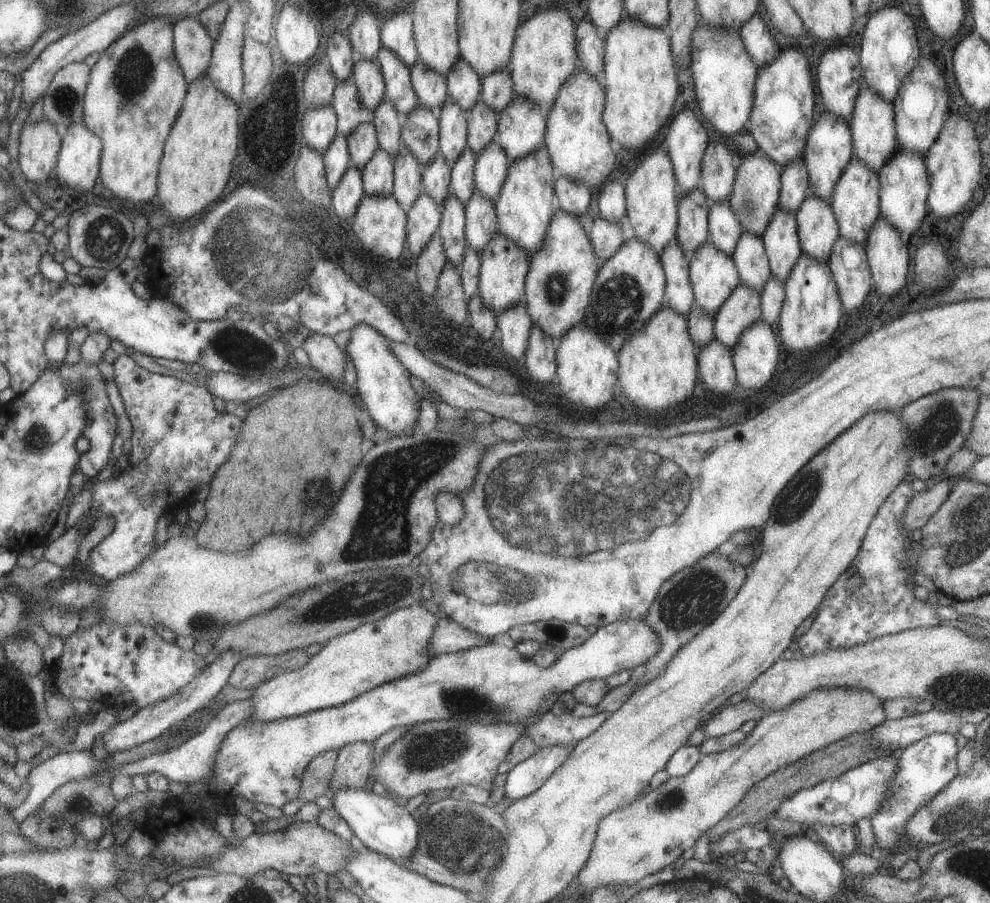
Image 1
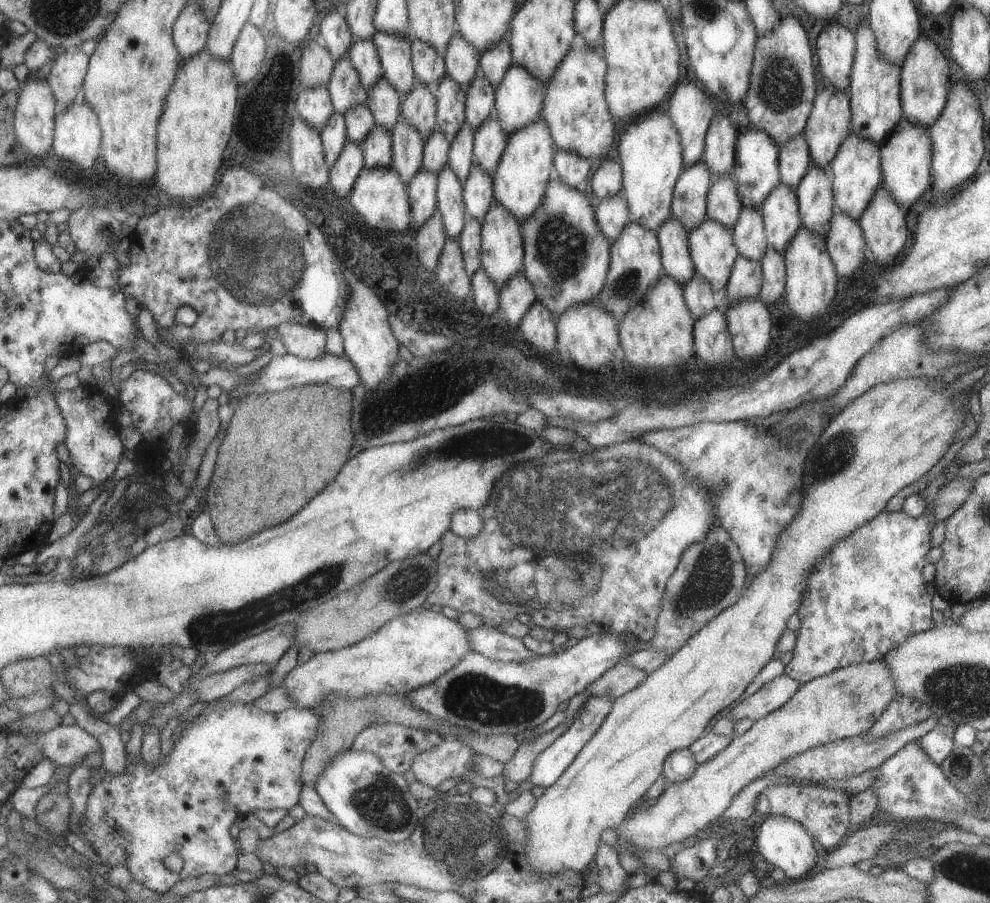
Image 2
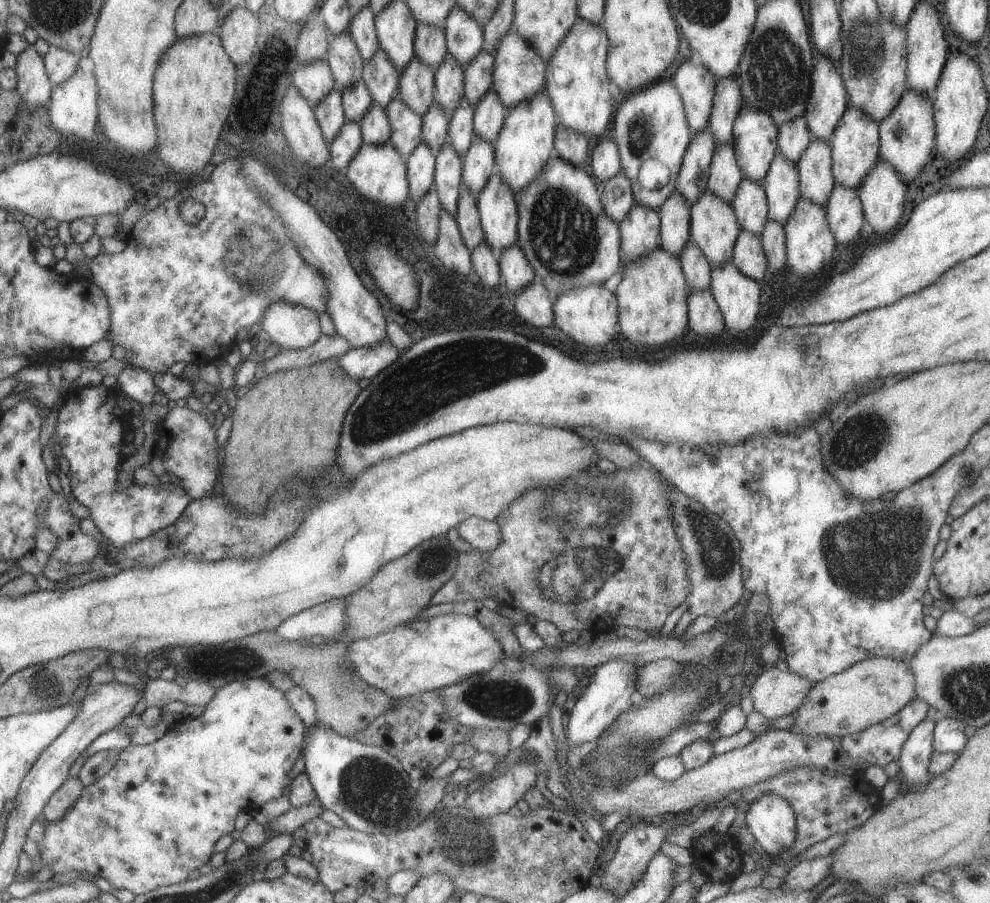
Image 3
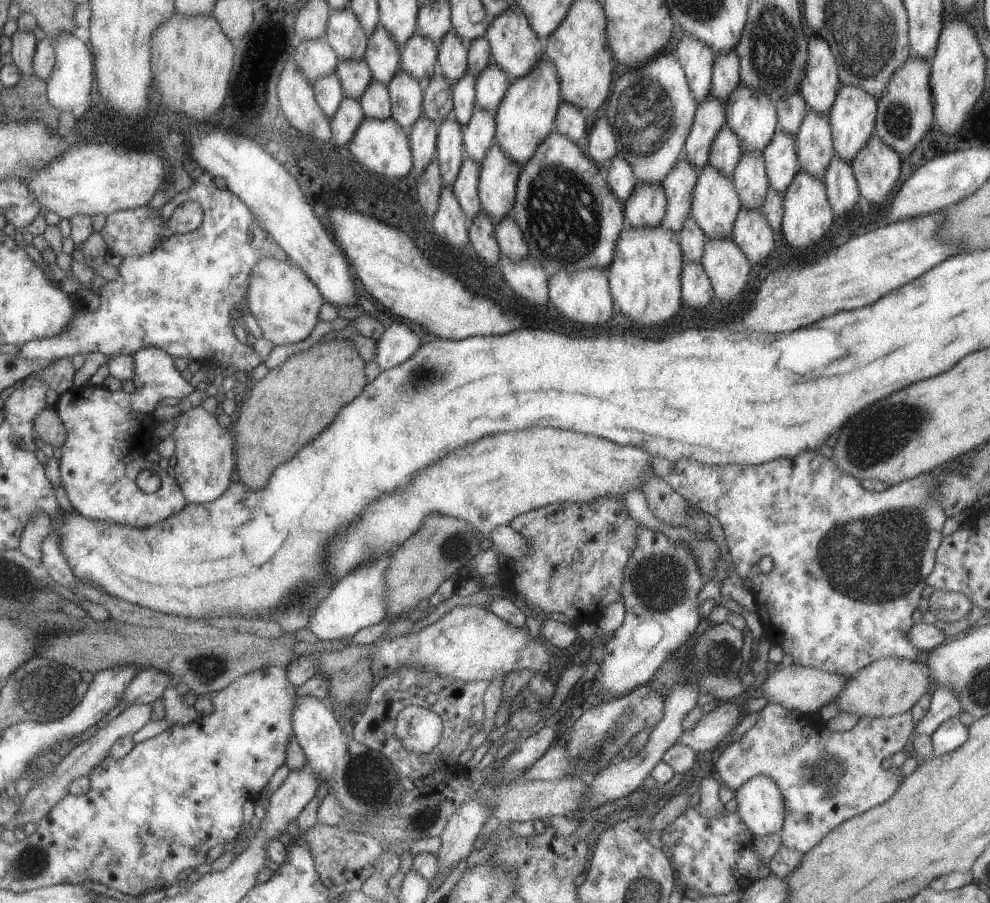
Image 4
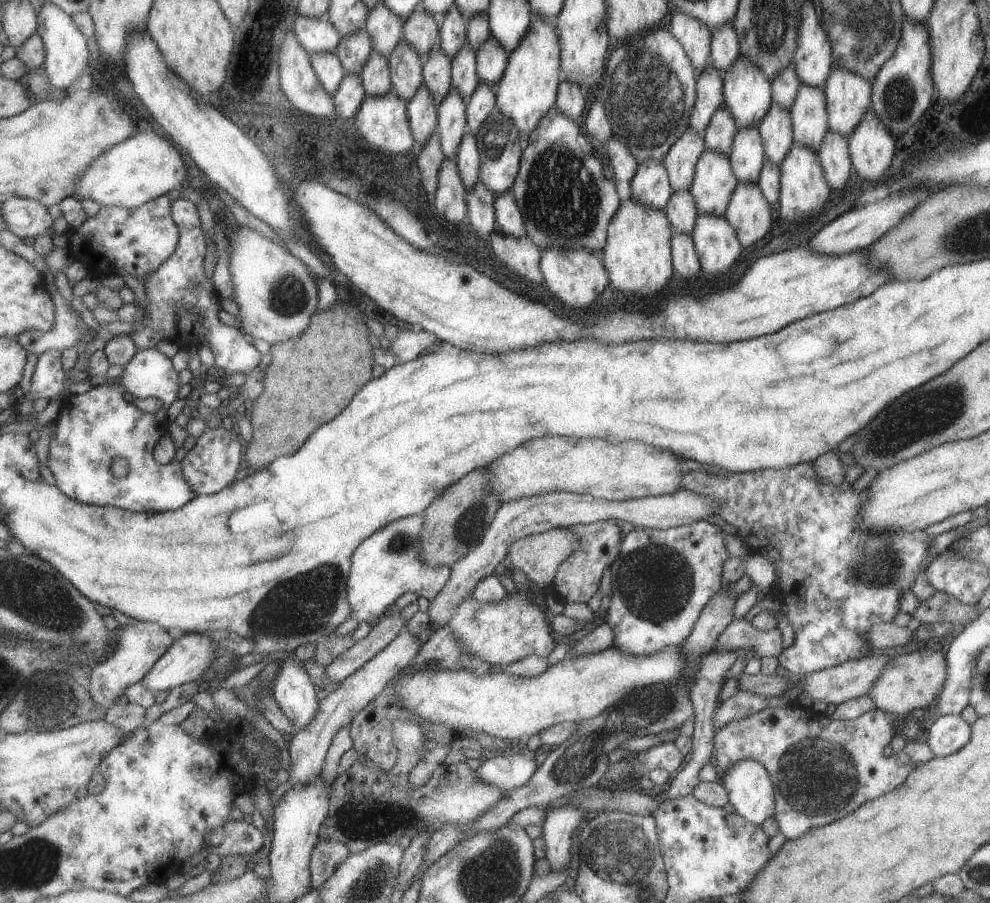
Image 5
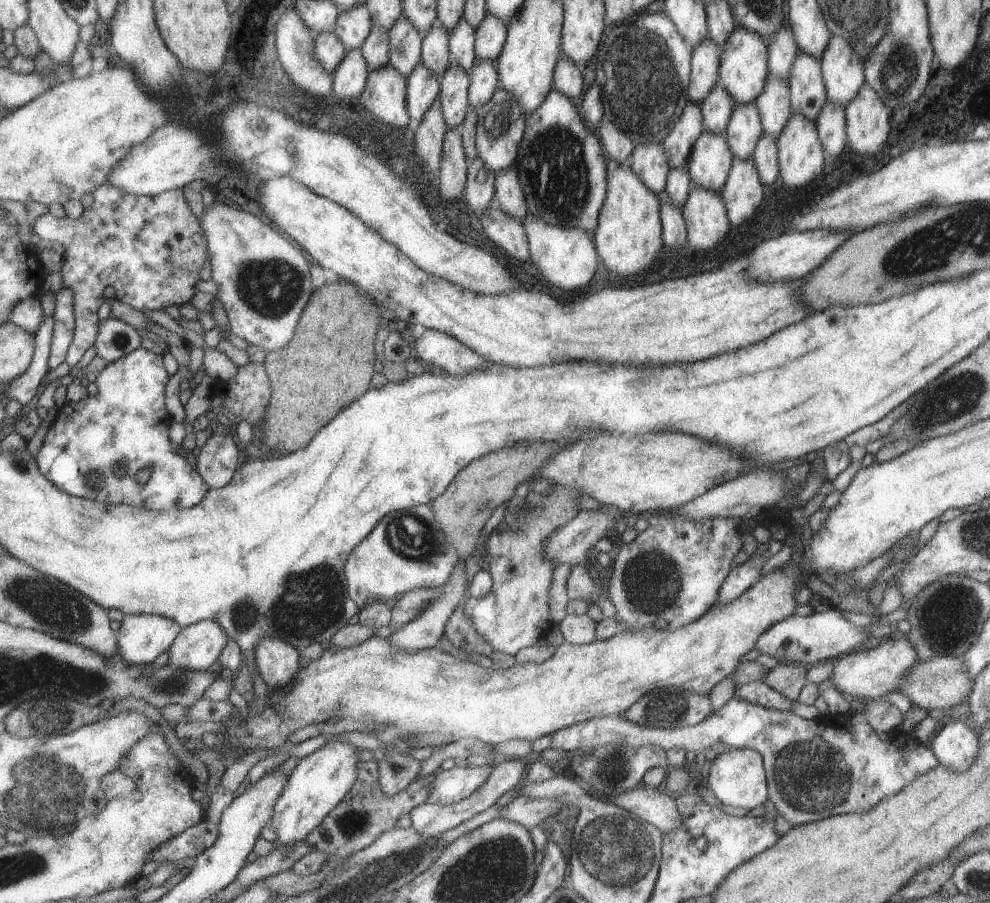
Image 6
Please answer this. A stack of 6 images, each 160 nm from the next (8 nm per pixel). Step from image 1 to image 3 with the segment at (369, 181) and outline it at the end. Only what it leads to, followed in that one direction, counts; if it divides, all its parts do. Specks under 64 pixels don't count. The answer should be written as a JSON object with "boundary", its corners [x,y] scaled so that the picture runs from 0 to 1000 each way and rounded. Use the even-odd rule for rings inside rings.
{"boundary":[[[375,114],[375,117],[361,133],[364,140],[367,158],[382,161],[390,158],[394,152],[394,137],[386,117]]]}

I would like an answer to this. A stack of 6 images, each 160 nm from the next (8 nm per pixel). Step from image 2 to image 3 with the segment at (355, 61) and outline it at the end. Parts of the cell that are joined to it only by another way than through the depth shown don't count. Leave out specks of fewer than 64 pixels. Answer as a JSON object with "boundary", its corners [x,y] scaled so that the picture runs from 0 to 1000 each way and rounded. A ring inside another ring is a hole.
{"boundary":[[[373,6],[365,8],[360,14],[356,16],[352,24],[353,38],[361,51],[363,60],[368,66],[373,66],[382,53],[382,44],[378,30],[378,13]]]}

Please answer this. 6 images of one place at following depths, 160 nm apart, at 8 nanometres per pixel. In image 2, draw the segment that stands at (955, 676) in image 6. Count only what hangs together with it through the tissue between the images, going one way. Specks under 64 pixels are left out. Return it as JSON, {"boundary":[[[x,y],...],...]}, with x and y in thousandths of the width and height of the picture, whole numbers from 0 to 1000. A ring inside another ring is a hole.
{"boundary":[[[890,730],[877,734],[864,734],[840,742],[808,759],[805,766],[785,786],[760,800],[759,805],[748,814],[742,814],[720,839],[704,847],[701,856],[689,867],[678,867],[664,883],[664,887],[654,897],[645,897],[641,903],[635,900],[621,917],[630,931],[625,929],[621,936],[624,941],[638,944],[639,937],[660,939],[668,942],[671,937],[685,938],[685,934],[712,918],[712,915],[728,904],[738,885],[753,868],[763,864],[775,853],[790,845],[790,842],[803,837],[817,827],[826,827],[839,821],[846,821],[866,814],[874,815],[878,805],[891,792],[895,782],[906,771],[903,751],[896,734]]]}

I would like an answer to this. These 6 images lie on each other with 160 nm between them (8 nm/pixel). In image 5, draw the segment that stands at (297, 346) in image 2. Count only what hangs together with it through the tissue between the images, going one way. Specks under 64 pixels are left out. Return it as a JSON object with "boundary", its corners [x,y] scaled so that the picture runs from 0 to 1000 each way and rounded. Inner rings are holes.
{"boundary":[[[227,250],[229,295],[235,319],[234,332],[240,341],[239,359],[243,360],[245,368],[257,375],[265,374],[272,382],[288,379],[298,374],[298,370],[304,370],[310,363],[314,346],[320,341],[321,323],[319,315],[310,293],[292,280],[290,275],[274,267],[264,258],[248,250]]]}

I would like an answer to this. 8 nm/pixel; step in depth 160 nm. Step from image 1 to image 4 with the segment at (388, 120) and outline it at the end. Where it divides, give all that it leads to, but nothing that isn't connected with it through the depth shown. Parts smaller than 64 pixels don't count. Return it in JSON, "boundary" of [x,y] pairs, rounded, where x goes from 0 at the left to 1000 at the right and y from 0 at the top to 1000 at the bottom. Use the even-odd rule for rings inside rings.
{"boundary":[[[384,28],[371,41],[368,66],[375,80],[375,86],[389,95],[404,76],[404,55]]]}

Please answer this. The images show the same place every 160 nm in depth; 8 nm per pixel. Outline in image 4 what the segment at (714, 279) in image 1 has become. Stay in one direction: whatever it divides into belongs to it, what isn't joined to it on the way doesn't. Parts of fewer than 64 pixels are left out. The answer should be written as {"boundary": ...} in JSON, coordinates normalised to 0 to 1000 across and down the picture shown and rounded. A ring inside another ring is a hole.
{"boundary":[[[714,179],[705,190],[696,234],[696,238],[710,256],[712,264],[718,266],[718,264],[738,262],[739,248],[748,227],[739,196],[731,194]]]}

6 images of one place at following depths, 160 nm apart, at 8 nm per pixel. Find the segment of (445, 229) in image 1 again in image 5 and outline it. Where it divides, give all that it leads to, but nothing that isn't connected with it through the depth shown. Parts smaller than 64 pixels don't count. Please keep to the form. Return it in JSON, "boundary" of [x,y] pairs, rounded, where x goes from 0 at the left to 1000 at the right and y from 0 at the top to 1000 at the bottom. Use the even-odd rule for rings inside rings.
{"boundary":[[[458,97],[440,117],[440,142],[444,151],[444,165],[449,174],[460,175],[462,161],[472,145],[470,118],[471,112]]]}

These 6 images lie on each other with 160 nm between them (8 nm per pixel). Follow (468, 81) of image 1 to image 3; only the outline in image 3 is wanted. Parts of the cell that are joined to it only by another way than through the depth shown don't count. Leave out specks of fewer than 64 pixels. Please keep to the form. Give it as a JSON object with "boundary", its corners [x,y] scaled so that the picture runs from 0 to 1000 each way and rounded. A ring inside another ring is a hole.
{"boundary":[[[464,6],[456,7],[447,32],[451,56],[465,69],[466,73],[488,55],[490,44],[487,28]]]}

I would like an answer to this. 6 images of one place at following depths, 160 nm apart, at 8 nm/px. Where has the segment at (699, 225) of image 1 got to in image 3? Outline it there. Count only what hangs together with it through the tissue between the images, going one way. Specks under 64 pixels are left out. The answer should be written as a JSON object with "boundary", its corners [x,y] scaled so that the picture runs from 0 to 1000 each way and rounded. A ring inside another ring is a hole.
{"boundary":[[[714,140],[699,150],[694,161],[681,203],[682,212],[686,212],[697,228],[714,210],[715,188],[722,165],[723,157]]]}

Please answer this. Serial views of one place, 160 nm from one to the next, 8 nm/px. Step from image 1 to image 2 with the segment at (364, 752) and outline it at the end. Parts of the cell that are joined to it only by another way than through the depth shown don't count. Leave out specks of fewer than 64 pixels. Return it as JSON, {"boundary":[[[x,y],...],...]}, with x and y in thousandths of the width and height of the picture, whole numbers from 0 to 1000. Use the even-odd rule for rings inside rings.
{"boundary":[[[381,801],[362,811],[354,828],[361,833],[377,833],[383,838],[387,848],[395,855],[407,857],[410,853],[414,853],[419,836],[432,832],[446,819],[443,812],[429,807],[418,807],[417,805],[406,804],[403,801]]]}

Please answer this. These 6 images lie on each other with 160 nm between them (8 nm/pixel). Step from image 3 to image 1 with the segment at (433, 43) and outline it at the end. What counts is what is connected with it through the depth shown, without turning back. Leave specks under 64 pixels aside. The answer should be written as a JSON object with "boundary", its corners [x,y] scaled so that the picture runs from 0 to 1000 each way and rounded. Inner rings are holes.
{"boundary":[[[421,66],[414,73],[414,87],[417,100],[422,109],[423,116],[431,118],[439,131],[444,127],[444,120],[446,115],[452,111],[453,104],[451,101],[449,85],[438,78],[435,78],[427,69]]]}

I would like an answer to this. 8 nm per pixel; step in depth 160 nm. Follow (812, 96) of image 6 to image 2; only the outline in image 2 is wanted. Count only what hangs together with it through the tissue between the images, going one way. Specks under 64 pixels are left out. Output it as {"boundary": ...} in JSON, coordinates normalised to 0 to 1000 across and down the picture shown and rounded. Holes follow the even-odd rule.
{"boundary":[[[818,182],[802,208],[809,249],[831,261],[836,256],[837,243],[843,233],[836,192]]]}

